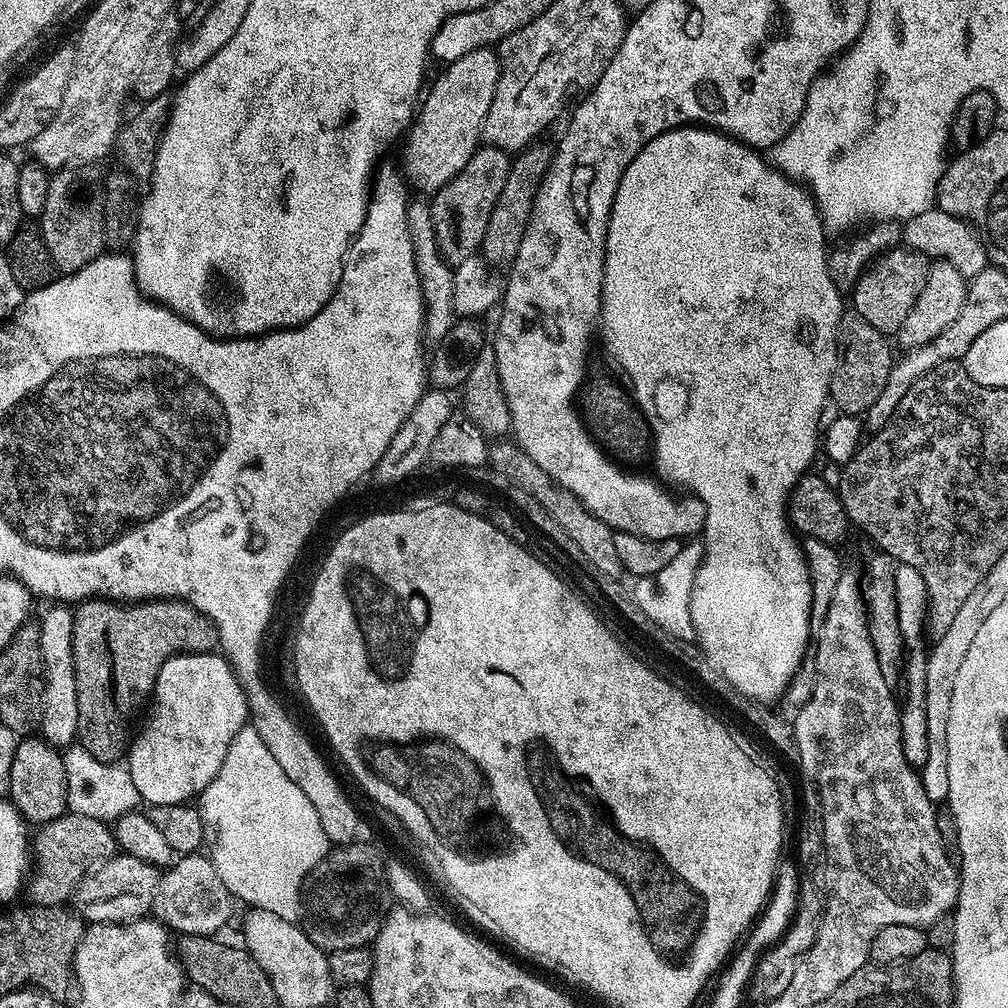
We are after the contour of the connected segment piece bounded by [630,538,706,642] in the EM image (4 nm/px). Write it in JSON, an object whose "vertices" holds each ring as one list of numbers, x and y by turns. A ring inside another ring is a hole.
{"vertices":[[694,538,687,541,680,548,677,557,658,574,639,577,633,583,635,586,632,586,630,592,637,611,646,614,657,628,663,629,669,636,686,642,693,641,696,637,693,619,690,618,690,594,693,592,694,580,697,578,706,551,706,546,699,540]]}

